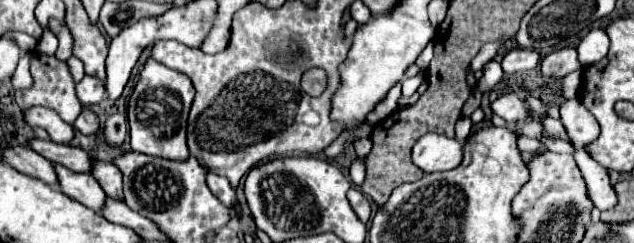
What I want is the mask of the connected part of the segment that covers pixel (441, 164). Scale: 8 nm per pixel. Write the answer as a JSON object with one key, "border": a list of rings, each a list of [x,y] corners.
{"border":[[[427,133],[415,143],[411,161],[419,169],[423,169],[423,173],[449,171],[463,161],[463,147],[455,139],[437,133]]]}

